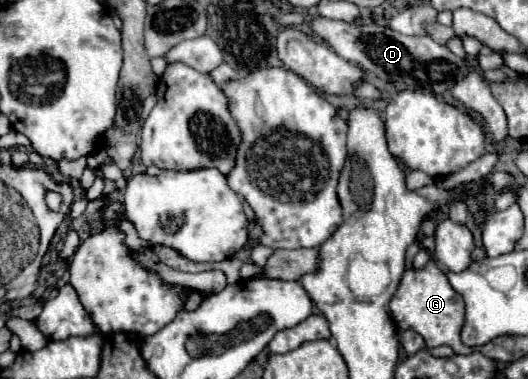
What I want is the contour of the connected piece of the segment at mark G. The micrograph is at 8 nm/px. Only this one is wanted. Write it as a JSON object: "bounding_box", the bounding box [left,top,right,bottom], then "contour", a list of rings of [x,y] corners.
{"bounding_box":[390,260,470,354],"contour":[[[430,260],[424,270],[418,270],[418,272],[416,270],[406,270],[404,272],[404,276],[400,280],[400,286],[398,286],[398,290],[396,290],[396,294],[390,302],[390,314],[392,314],[398,330],[414,330],[416,334],[420,334],[424,338],[428,350],[446,344],[456,354],[470,354],[470,348],[460,342],[460,328],[464,324],[464,300],[452,290],[444,270],[436,264],[436,260]]]}

